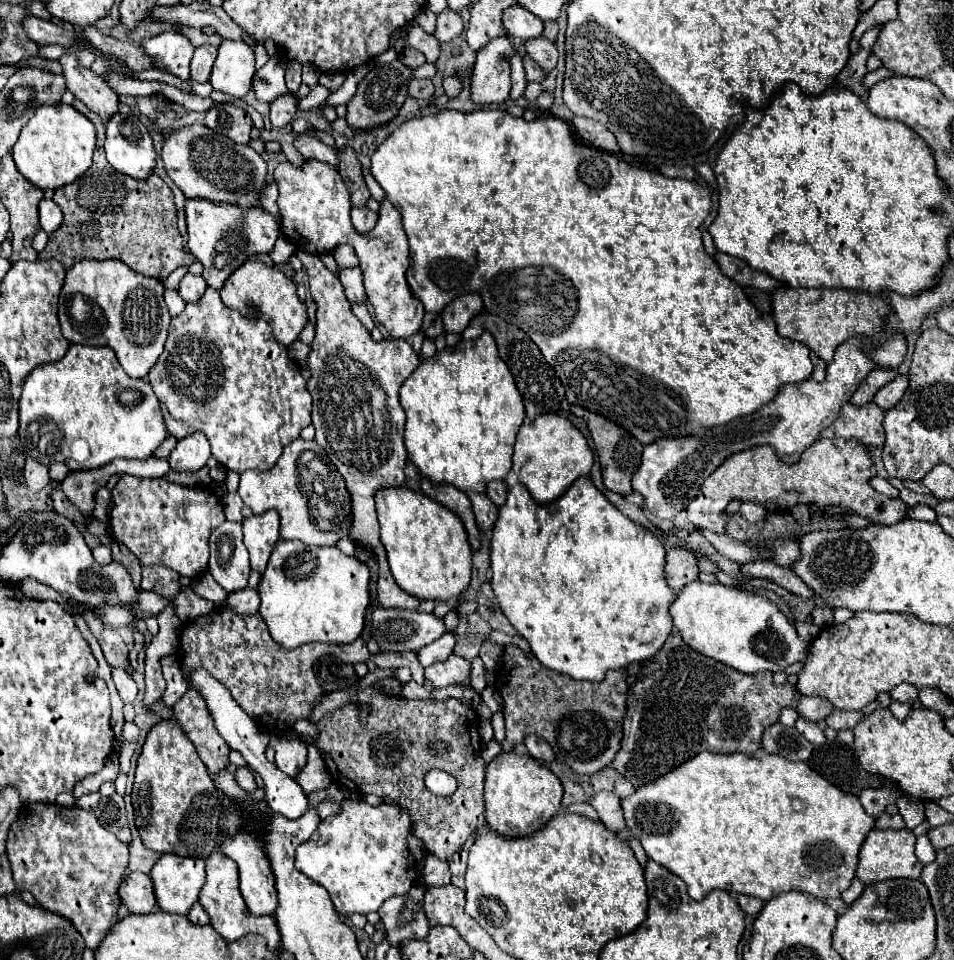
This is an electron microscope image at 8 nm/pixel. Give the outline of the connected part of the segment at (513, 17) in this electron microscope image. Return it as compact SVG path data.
M522 6L506 8L502 22L504 22L504 28L508 30L508 36L520 42L526 42L542 34L542 20Z

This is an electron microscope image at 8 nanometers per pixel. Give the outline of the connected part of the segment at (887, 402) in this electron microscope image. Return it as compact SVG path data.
M896 376L892 382L888 382L884 388L878 390L878 394L874 396L874 402L882 410L890 410L904 396L906 388L908 388L908 376Z

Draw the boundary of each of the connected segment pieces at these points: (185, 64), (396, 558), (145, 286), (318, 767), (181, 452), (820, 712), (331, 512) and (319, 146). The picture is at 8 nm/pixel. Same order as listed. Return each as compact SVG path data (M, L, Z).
M178 30L162 32L142 42L146 54L154 60L156 68L166 70L182 80L190 80L190 60L196 46Z
M404 486L376 492L380 542L396 584L420 600L458 598L470 582L472 548L462 520L422 492Z
M80 260L68 272L58 302L62 334L68 342L110 346L130 378L146 378L162 354L170 312L164 302L164 284L134 272L120 260Z
M312 744L308 746L308 764L300 770L296 780L306 792L328 788L328 784L332 782L332 780L328 780L328 772L322 762L322 754L318 752L316 746L312 746Z
M194 432L176 444L168 462L170 462L170 468L178 472L200 470L206 466L210 456L212 452L210 452L210 442L206 440L206 434Z
M802 696L796 710L800 712L800 716L818 722L818 720L824 720L826 716L830 716L834 706L826 698L820 698L820 696Z
M296 438L284 446L282 456L270 470L246 470L240 474L240 498L254 514L276 510L280 514L280 536L314 546L336 546L350 534L352 500L342 474L316 440Z
M294 134L294 148L296 148L302 156L318 158L318 160L324 160L324 162L328 162L328 164L338 164L336 150L330 148L330 146L326 146L324 142L320 142L320 140L314 138L314 136Z

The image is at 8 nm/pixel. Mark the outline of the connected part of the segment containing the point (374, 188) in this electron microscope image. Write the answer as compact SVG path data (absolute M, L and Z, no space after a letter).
M366 170L364 172L364 178L372 198L374 198L376 201L380 203L385 198L384 190L381 188L378 182L374 180L370 170Z

